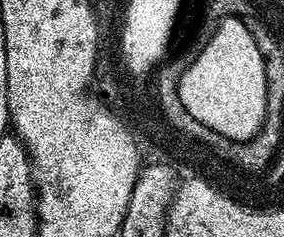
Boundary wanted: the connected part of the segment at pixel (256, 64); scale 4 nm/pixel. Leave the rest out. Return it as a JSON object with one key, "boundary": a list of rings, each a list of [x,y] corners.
{"boundary":[[[240,18],[220,20],[219,23],[217,23],[217,33],[210,38],[210,42],[208,42],[204,48],[199,49],[195,54],[197,56],[193,58],[192,65],[190,65],[185,72],[181,71],[178,76],[179,107],[188,110],[189,121],[195,122],[201,129],[209,128],[231,140],[249,140],[250,138],[254,138],[254,134],[258,134],[258,130],[262,126],[264,115],[266,114],[266,70],[264,69],[264,59],[256,45],[256,39],[253,38],[252,32],[247,28],[245,21]]]}

